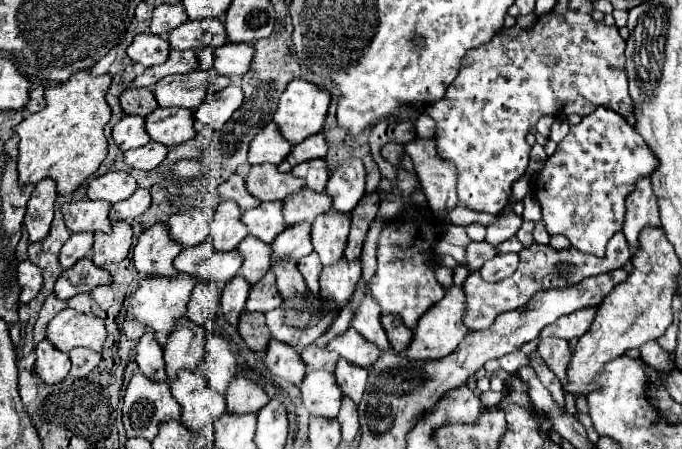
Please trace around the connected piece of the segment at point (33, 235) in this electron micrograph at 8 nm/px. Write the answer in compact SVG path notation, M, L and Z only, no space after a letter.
M41 180L35 184L31 200L27 204L25 214L25 228L29 232L29 242L41 242L49 236L49 226L53 220L53 206L57 198L57 188L53 180Z

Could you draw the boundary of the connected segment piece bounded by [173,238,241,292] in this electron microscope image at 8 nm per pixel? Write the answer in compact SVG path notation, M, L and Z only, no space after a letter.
M207 238L199 246L185 248L173 264L177 270L191 274L195 280L213 282L217 290L223 292L227 282L233 280L241 268L241 254L237 250L217 252Z

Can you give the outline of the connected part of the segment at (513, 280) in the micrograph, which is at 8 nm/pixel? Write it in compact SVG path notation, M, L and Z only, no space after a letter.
M617 232L605 250L603 258L591 256L591 254L583 254L577 252L577 248L565 248L565 250L555 250L553 246L545 246L545 244L537 244L533 242L529 248L523 248L519 252L519 268L513 276L489 284L485 280L479 280L479 274L469 274L463 290L467 294L467 302L465 302L465 316L463 322L469 330L483 330L489 324L493 324L493 320L501 314L501 312L509 312L509 310L517 310L521 306L525 306L533 294L549 290L549 288L565 288L565 286L573 286L579 284L581 280L589 278L589 276L597 276L603 272L611 272L617 268L623 268L629 260L631 260L631 248L623 236L623 232Z

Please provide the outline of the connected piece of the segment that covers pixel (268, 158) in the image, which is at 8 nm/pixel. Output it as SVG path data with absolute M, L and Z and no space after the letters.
M269 122L249 144L249 164L281 164L291 152L291 144L281 138L277 126Z

